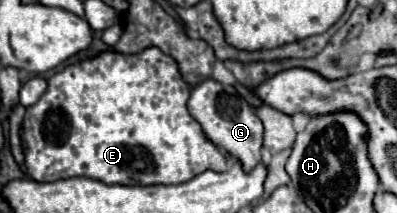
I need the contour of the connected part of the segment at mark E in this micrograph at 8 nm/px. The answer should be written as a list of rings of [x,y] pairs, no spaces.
[[[156,47],[138,55],[102,53],[96,59],[68,65],[48,79],[42,99],[26,107],[26,117],[20,123],[26,171],[34,181],[48,183],[88,177],[106,185],[186,183],[206,169],[226,171],[230,167],[228,157],[204,135],[200,123],[188,113],[188,97],[190,87],[182,81],[176,61]]]

